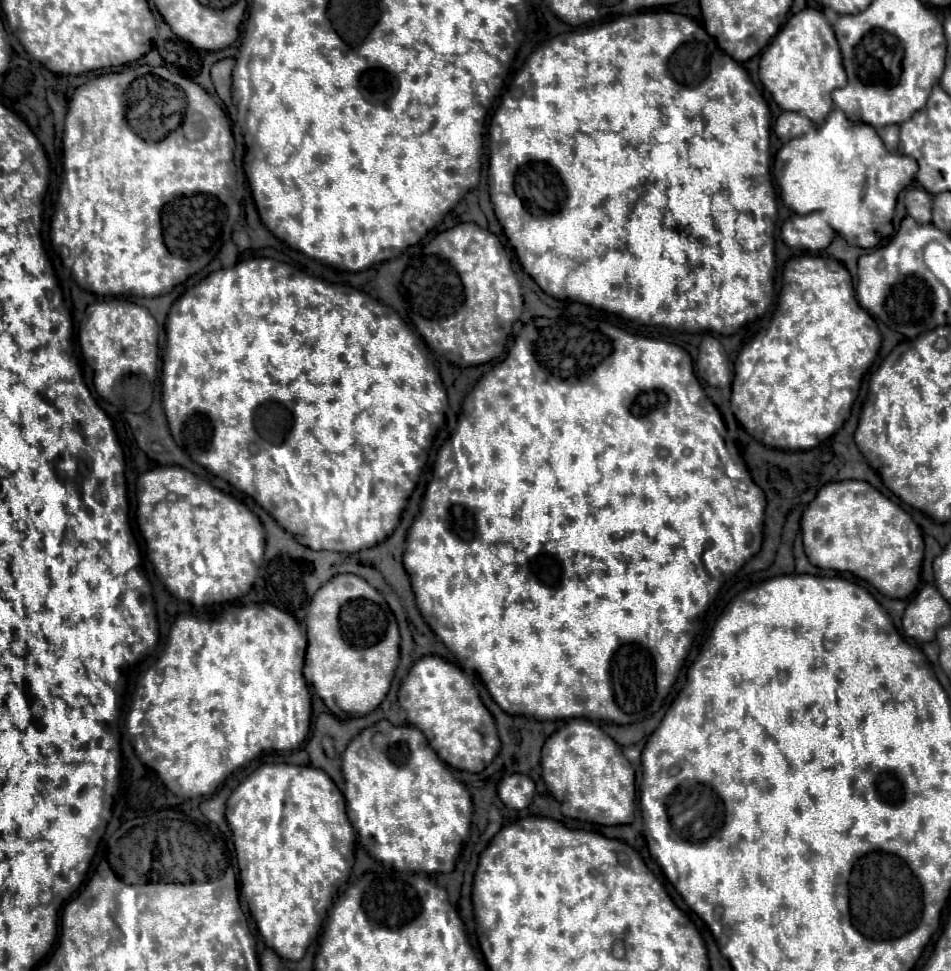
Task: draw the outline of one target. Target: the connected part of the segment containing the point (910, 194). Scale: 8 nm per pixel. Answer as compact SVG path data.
M911 188L905 194L907 214L921 224L931 222L931 194L921 188Z

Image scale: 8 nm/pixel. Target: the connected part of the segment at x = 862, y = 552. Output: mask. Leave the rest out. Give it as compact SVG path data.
M869 482L825 484L801 516L805 554L819 568L853 572L889 598L909 598L919 584L923 536L913 518Z

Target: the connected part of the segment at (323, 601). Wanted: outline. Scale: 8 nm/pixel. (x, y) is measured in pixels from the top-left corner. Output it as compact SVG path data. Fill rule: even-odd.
M337 574L315 592L307 618L307 656L303 676L335 716L365 716L375 710L389 692L399 664L399 628L385 598L355 574Z

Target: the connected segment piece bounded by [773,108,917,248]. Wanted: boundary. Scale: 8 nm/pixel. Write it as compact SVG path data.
M833 108L821 128L807 132L795 140L789 140L777 154L773 164L775 180L781 188L783 202L795 212L823 212L827 222L841 234L849 244L861 248L873 248L877 242L891 232L891 218L897 202L897 194L913 180L917 162L909 156L889 152L879 134L871 124L849 120L843 110Z

